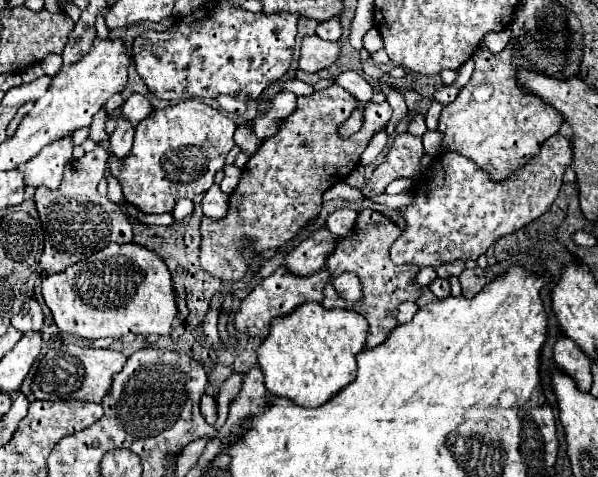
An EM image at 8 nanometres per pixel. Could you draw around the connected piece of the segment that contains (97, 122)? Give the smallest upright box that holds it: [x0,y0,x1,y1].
[89,107,110,146]

